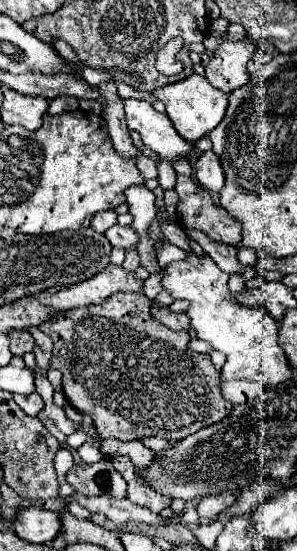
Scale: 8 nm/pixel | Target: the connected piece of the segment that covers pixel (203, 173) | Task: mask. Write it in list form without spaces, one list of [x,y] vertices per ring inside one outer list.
[[[213,150],[203,152],[195,162],[195,178],[205,190],[219,192],[223,188],[223,168]]]

